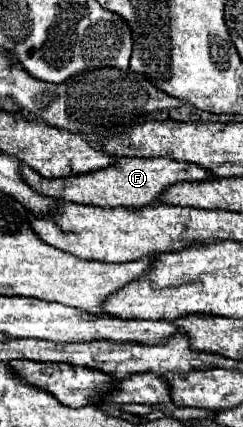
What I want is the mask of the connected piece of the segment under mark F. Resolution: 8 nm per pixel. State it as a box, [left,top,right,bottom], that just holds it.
[22,158,216,208]

